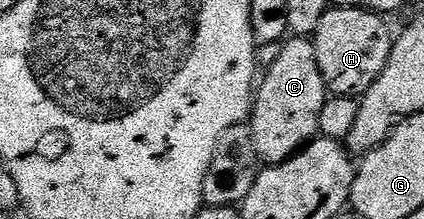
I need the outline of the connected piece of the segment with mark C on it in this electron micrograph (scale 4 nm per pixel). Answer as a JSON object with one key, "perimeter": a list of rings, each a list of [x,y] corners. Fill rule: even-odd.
{"perimeter":[[[290,37],[280,51],[280,59],[265,70],[257,86],[248,124],[256,143],[259,162],[282,165],[307,143],[319,136],[320,111],[328,100],[328,90],[316,63],[313,40]]]}

